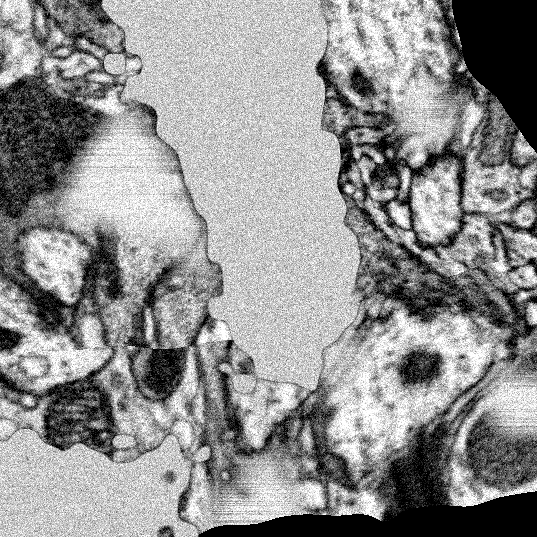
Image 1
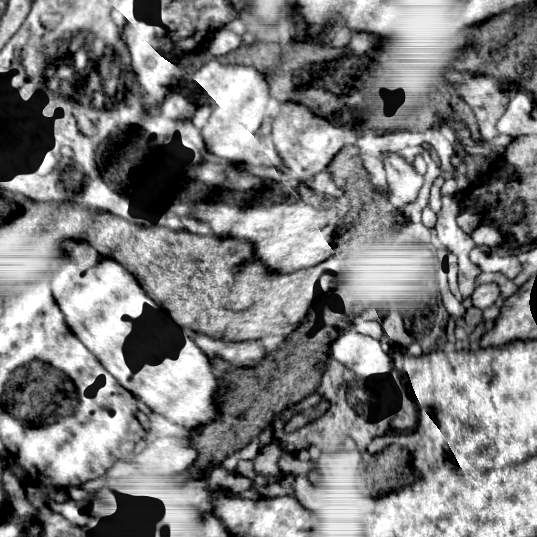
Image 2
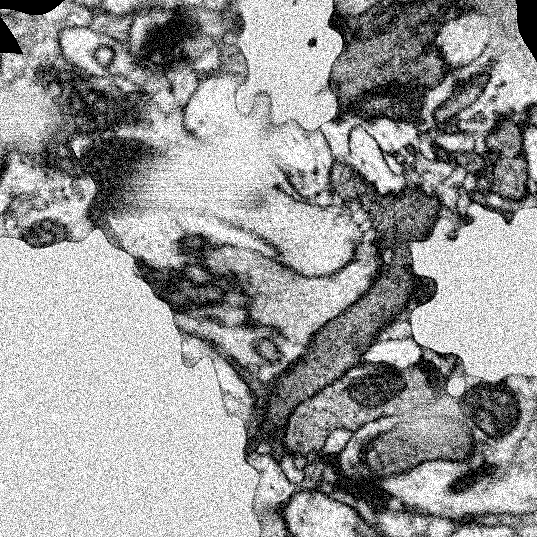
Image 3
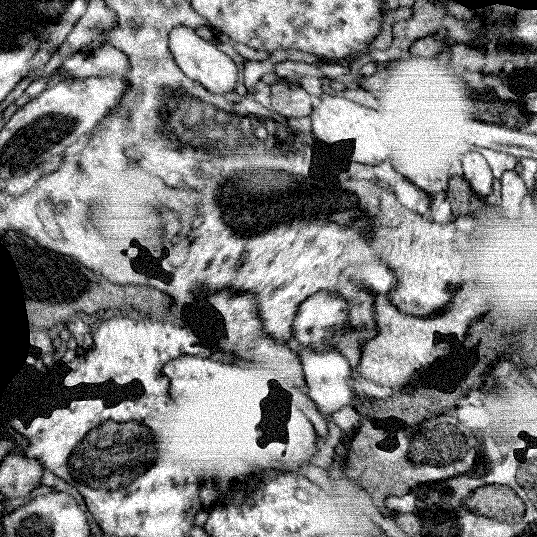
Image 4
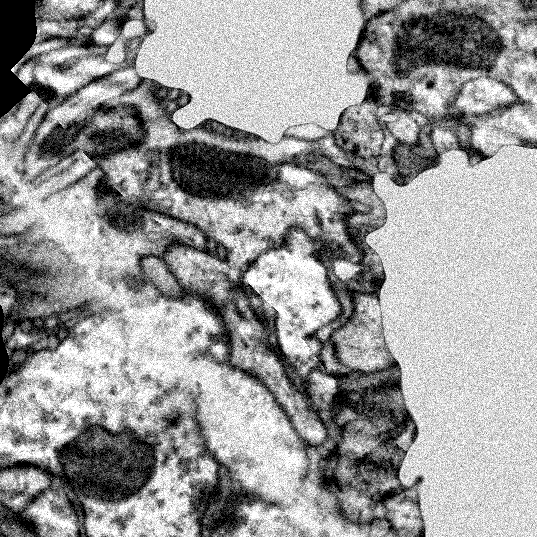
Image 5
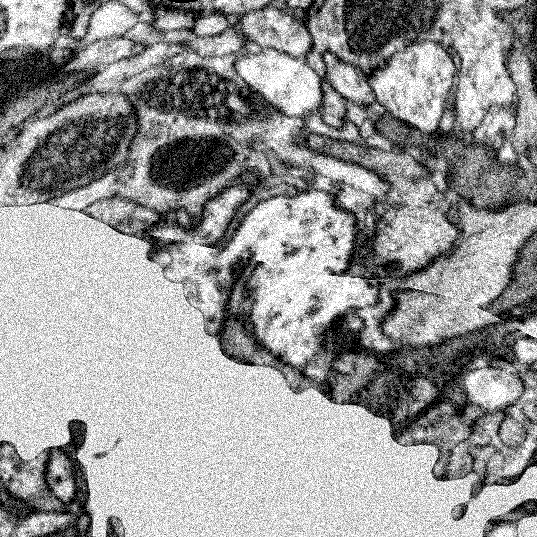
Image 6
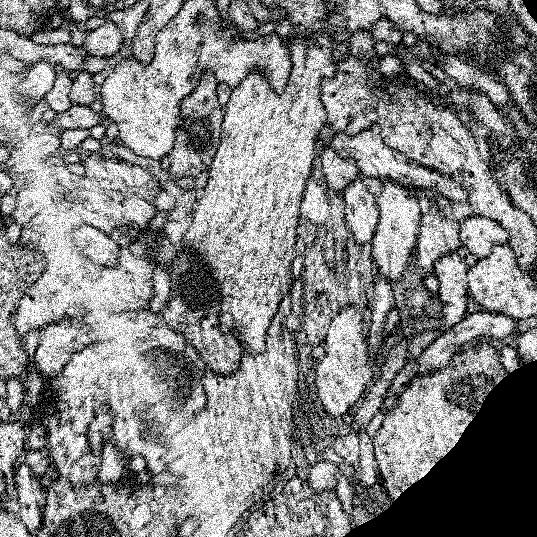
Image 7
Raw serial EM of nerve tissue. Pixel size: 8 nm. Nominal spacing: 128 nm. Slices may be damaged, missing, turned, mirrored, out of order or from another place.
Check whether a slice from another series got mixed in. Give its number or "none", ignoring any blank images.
7

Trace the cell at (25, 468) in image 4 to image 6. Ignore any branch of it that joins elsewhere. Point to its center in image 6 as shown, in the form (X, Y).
(22, 465)

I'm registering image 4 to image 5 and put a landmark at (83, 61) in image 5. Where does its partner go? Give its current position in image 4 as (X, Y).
(111, 89)

